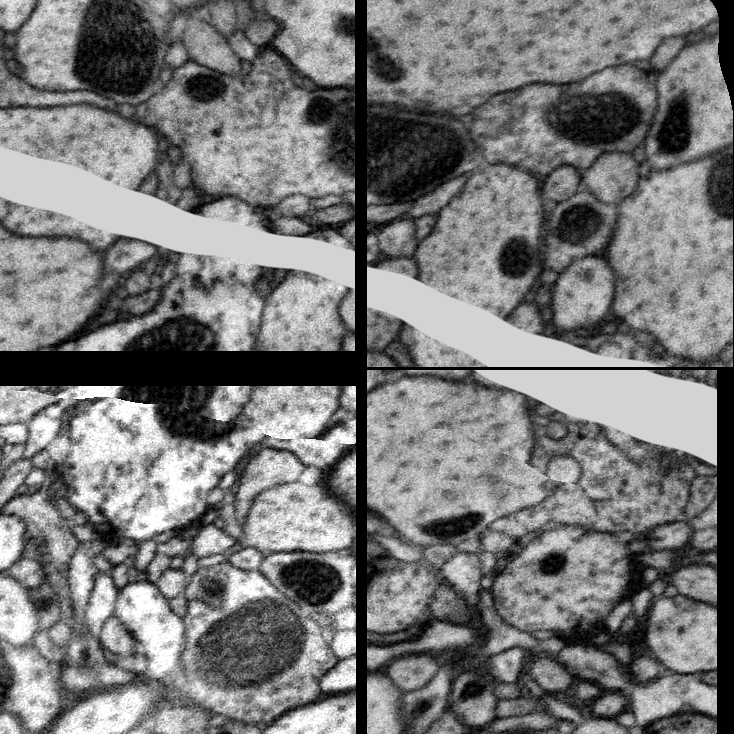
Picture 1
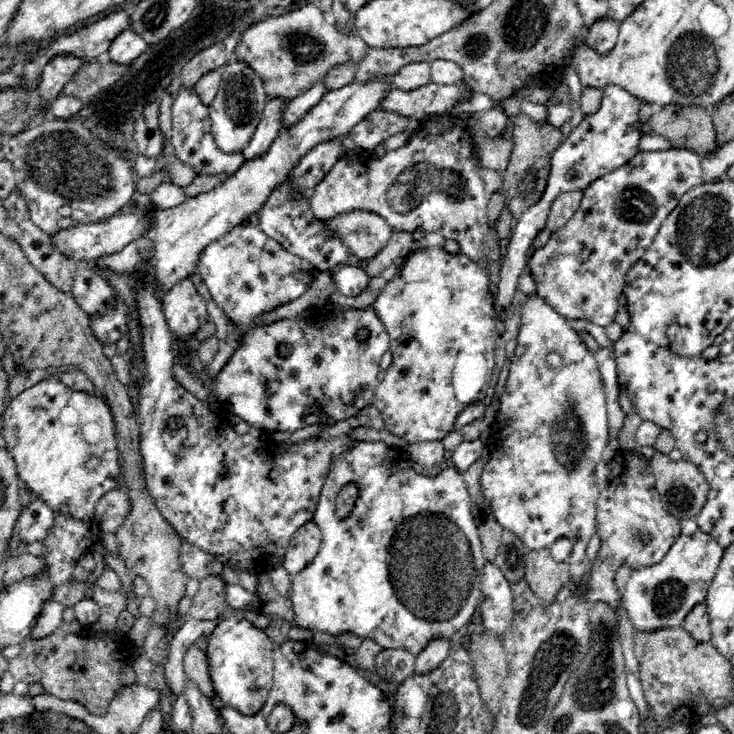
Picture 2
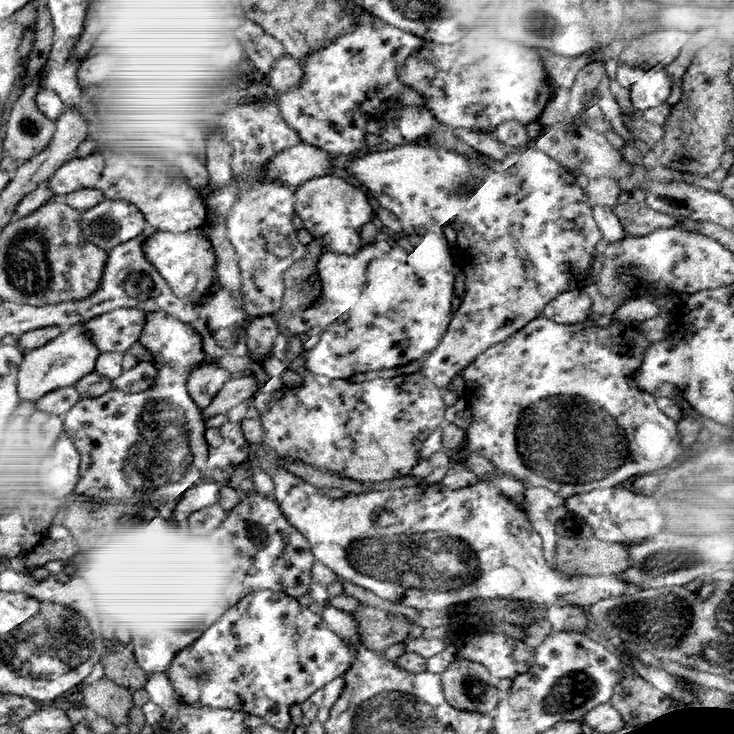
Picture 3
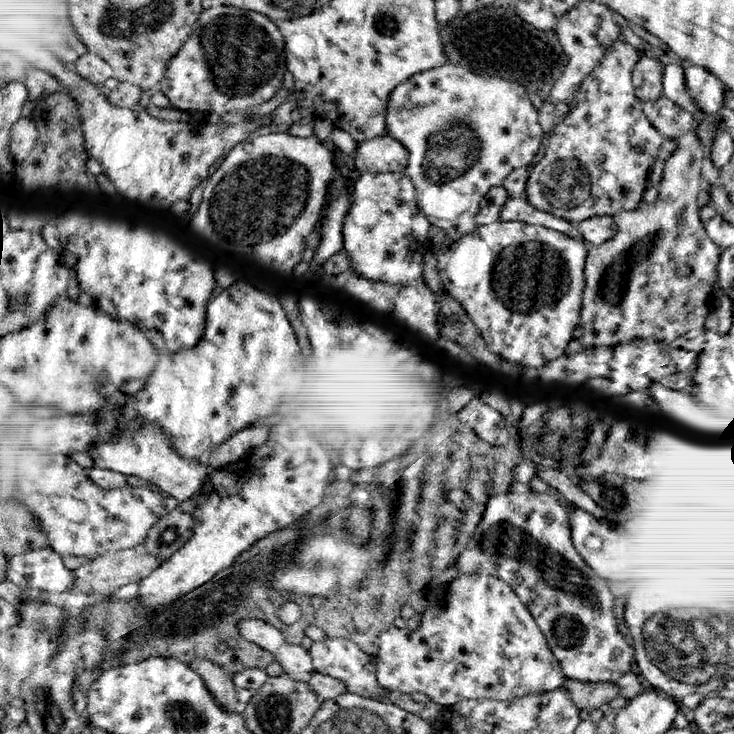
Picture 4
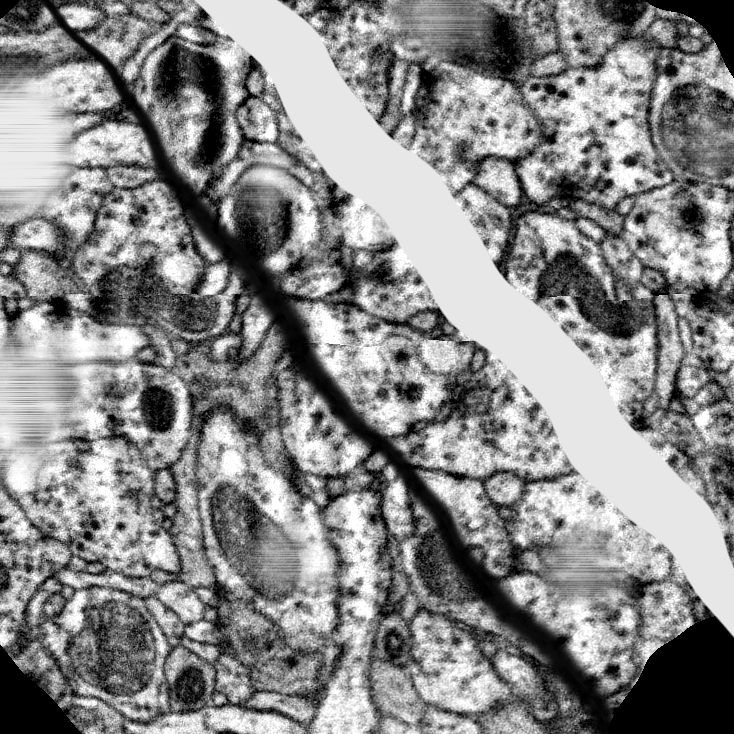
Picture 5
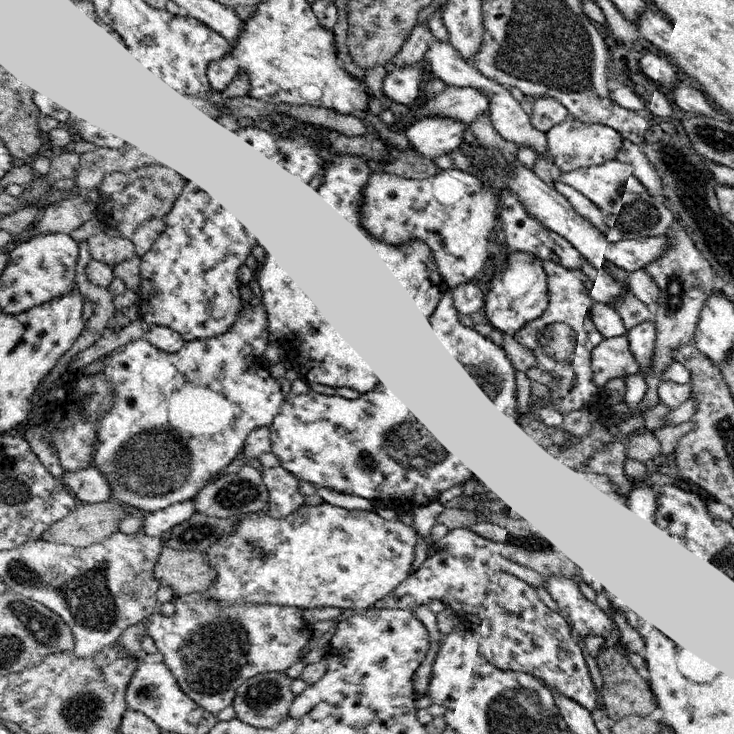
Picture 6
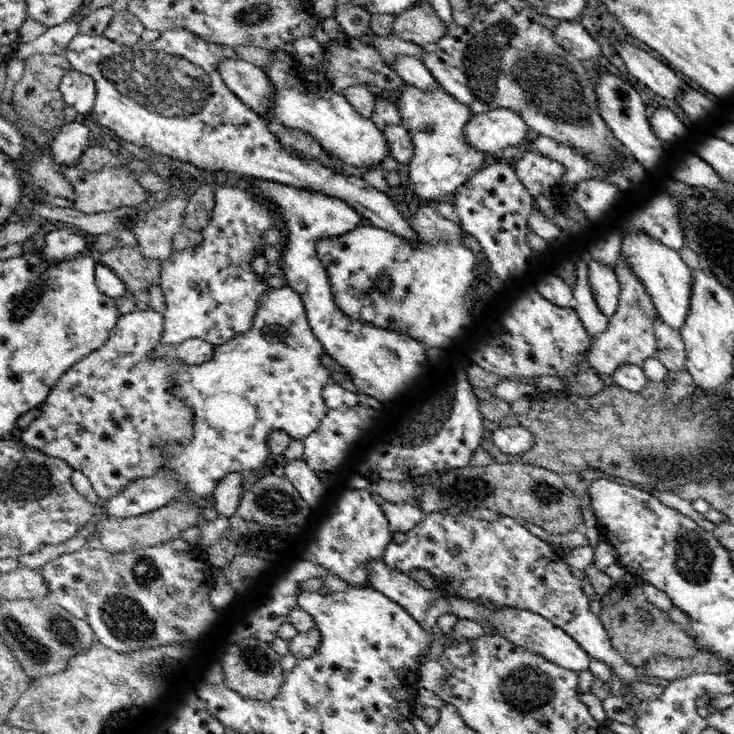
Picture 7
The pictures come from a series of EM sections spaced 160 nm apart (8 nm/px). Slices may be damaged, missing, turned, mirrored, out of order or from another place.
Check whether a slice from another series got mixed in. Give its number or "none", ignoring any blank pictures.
1

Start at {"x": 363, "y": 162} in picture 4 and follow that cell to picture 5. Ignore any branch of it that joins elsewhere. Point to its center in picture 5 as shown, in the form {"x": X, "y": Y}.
{"x": 494, "y": 176}

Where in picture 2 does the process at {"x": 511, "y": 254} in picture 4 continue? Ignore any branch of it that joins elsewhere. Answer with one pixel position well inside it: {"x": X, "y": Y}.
{"x": 270, "y": 126}

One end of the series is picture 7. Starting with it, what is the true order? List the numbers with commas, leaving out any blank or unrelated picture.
7, 6, 2, 3, 5, 4

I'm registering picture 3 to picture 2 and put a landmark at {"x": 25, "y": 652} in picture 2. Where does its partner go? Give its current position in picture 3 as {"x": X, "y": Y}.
{"x": 704, "y": 45}

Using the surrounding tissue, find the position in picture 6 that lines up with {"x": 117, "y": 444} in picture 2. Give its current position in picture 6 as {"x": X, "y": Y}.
{"x": 281, "y": 98}

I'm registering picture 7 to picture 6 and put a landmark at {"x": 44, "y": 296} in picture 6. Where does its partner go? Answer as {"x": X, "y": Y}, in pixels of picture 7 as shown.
{"x": 62, "y": 307}

